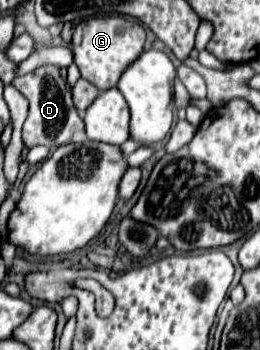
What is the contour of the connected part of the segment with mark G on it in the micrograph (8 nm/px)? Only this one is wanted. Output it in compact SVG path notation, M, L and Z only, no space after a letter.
M111 16L111 18L89 18L81 22L75 28L71 48L75 54L75 64L81 72L81 78L97 86L99 90L109 90L117 86L119 76L125 72L125 68L137 60L145 46L145 30L141 24L123 18L123 16Z

